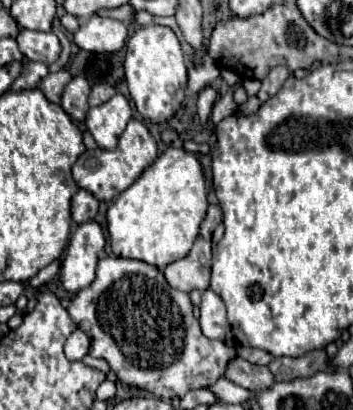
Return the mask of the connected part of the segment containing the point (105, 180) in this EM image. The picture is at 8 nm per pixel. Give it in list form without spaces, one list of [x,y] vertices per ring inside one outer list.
[[[131,119],[127,123],[127,129],[123,131],[119,145],[113,151],[105,151],[105,149],[93,149],[93,151],[85,151],[77,163],[73,165],[73,179],[81,189],[89,189],[89,193],[93,193],[93,197],[97,197],[99,201],[113,201],[119,193],[123,193],[129,185],[133,185],[133,181],[157,159],[157,143],[151,137],[149,129],[141,123]]]

